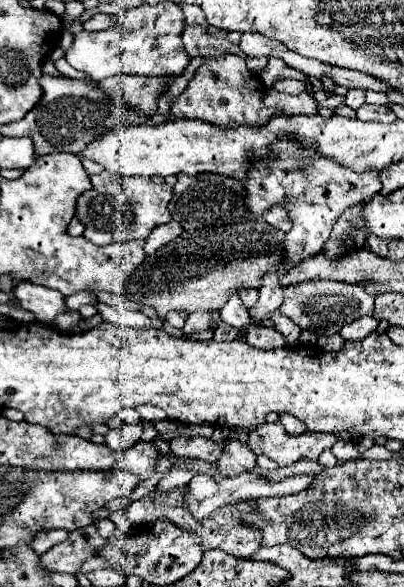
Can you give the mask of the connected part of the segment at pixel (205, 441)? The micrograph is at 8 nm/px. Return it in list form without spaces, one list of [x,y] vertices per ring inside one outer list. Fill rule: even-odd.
[[[177,436],[177,438],[169,440],[169,446],[175,456],[199,458],[199,460],[207,460],[207,462],[215,462],[217,456],[221,454],[221,444],[213,442],[211,438],[201,438],[201,436],[191,436],[191,438]]]

